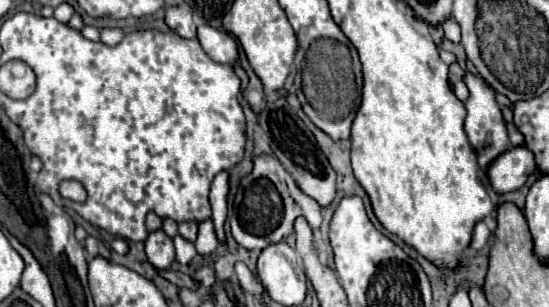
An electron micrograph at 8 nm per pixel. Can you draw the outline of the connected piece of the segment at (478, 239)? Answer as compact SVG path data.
M479 221L477 225L475 225L475 231L473 231L473 239L471 239L471 249L475 249L475 251L481 251L485 245L487 245L487 241L491 237L491 231L489 227L485 225L483 221Z

